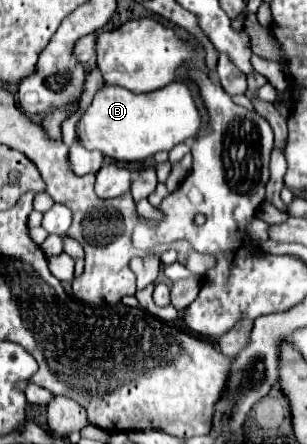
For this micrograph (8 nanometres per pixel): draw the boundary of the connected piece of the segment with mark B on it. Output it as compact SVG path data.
M175 81L143 95L131 93L125 87L105 85L77 123L77 137L87 149L97 149L115 161L133 163L147 161L159 151L171 151L175 145L195 139L199 125L201 115L193 101L191 87L185 81Z

